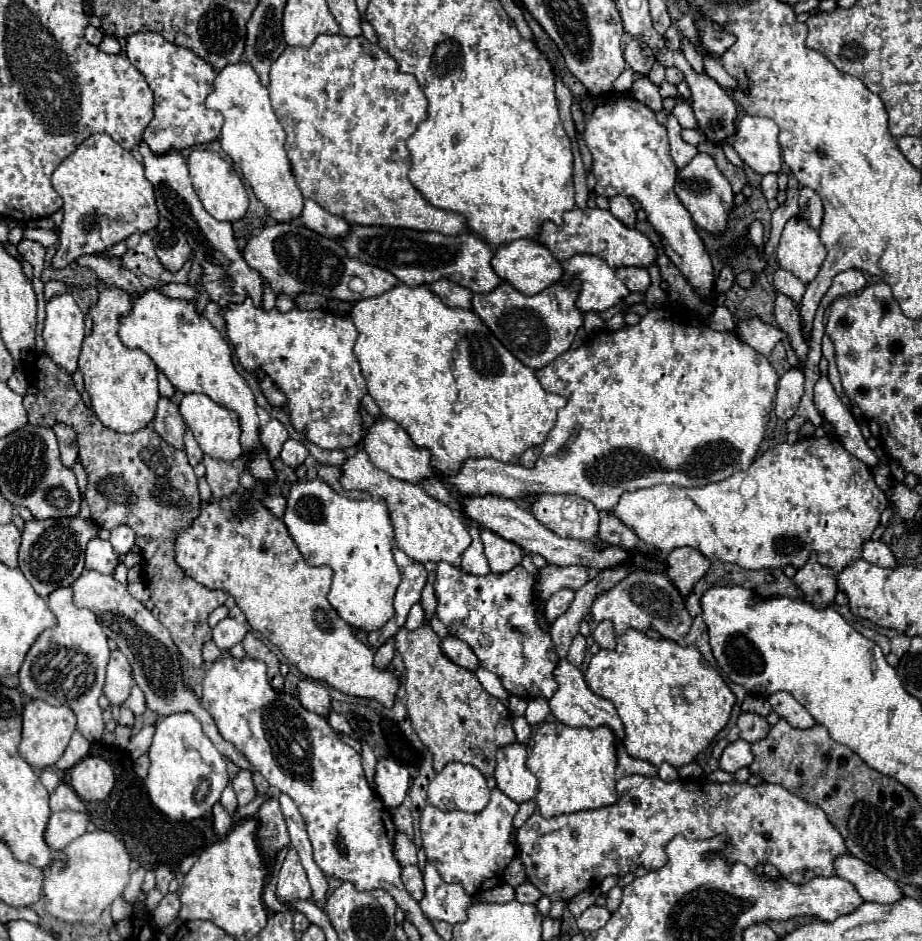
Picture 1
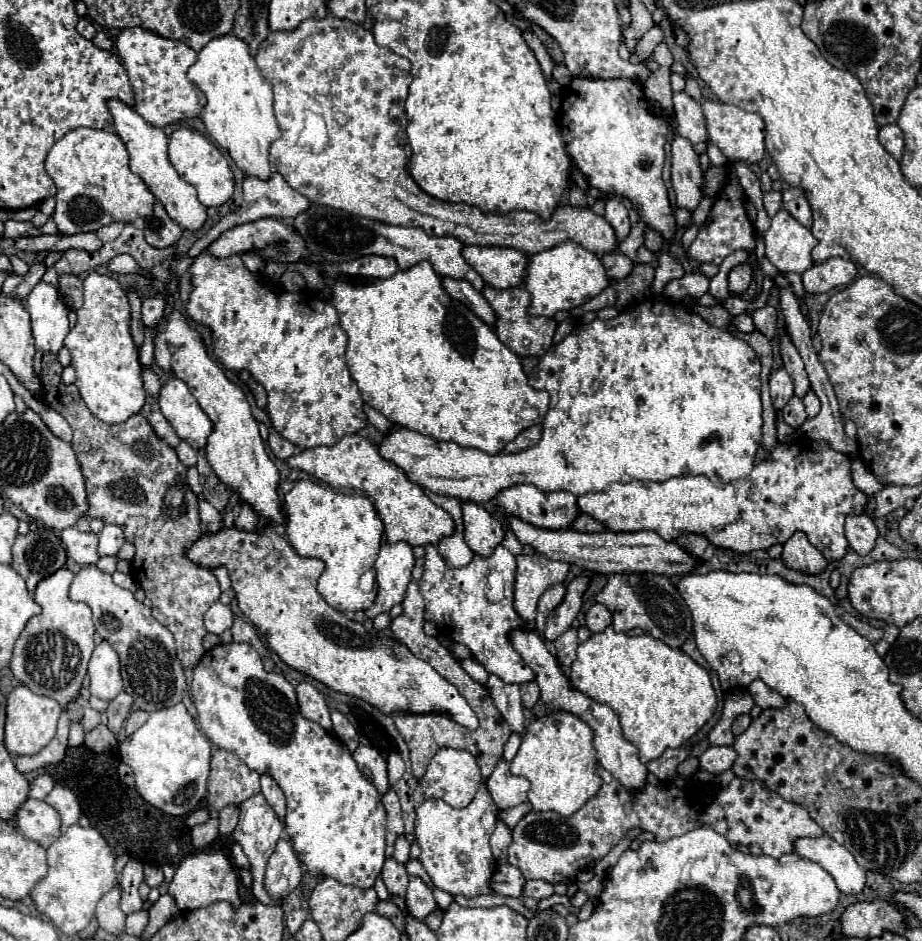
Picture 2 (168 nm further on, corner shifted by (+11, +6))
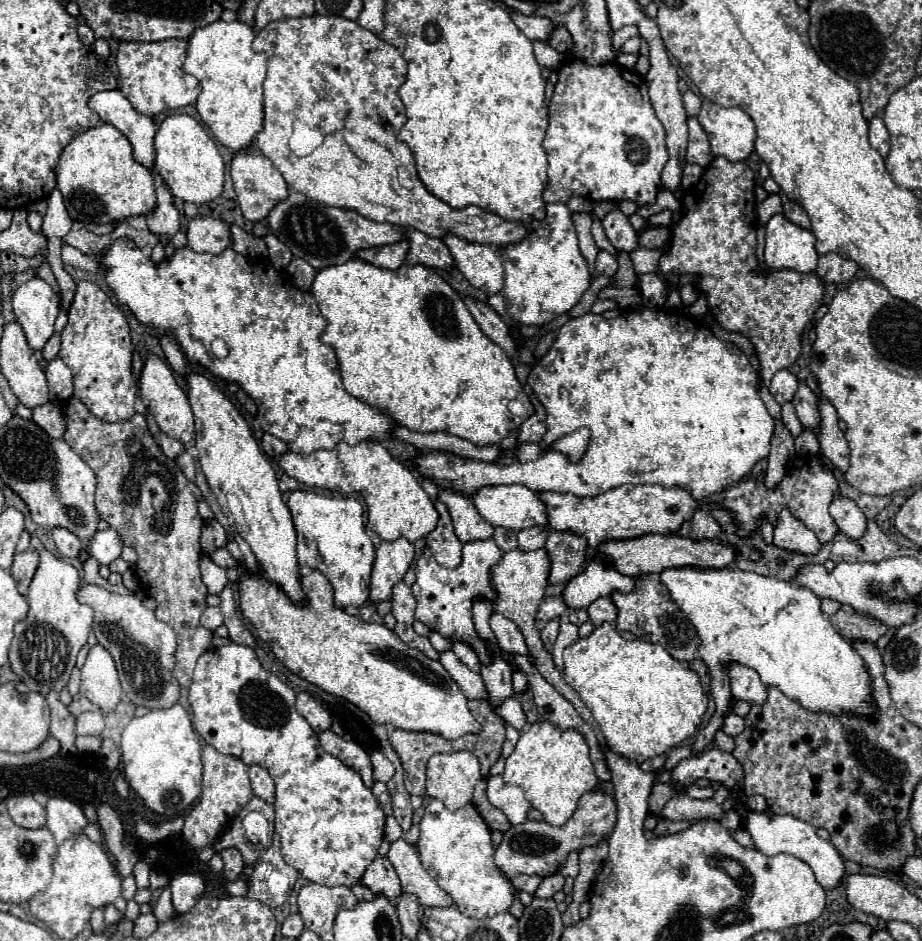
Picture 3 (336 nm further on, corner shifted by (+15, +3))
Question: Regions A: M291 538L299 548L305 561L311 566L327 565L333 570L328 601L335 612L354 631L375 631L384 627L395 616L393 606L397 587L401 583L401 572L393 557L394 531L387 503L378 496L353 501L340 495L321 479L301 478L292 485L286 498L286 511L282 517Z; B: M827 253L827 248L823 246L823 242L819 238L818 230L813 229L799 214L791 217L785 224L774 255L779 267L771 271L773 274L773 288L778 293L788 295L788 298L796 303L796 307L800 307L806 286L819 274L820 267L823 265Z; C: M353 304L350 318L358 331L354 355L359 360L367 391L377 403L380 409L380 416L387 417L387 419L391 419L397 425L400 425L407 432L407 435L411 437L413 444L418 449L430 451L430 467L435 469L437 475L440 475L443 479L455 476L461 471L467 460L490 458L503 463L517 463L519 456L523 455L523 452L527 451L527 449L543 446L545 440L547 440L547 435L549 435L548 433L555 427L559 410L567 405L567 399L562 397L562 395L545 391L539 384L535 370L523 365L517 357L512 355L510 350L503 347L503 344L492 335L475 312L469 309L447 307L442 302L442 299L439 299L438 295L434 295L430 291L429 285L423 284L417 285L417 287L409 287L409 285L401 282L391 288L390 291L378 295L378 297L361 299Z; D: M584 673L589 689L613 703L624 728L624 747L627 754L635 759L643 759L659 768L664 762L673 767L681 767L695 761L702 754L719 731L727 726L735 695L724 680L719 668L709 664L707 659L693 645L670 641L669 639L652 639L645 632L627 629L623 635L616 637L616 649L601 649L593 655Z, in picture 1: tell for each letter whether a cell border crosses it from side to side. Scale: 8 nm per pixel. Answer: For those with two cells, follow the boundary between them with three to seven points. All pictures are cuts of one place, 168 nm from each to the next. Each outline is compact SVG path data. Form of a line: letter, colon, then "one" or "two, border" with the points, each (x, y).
A: one
B: two, border (779, 266), (789, 270), (806, 285)
C: one
D: one

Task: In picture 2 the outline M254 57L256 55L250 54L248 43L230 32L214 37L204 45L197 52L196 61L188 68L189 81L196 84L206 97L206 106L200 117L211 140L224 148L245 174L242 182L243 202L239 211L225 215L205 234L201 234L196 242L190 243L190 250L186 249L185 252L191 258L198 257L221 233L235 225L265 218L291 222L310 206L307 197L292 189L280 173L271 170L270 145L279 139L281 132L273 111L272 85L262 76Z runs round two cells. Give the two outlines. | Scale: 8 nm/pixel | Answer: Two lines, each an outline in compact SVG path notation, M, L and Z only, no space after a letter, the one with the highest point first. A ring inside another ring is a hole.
M230 32L227 35L214 37L200 49L200 52L197 52L196 61L188 68L187 76L206 97L206 106L200 117L206 125L211 140L227 151L245 175L267 180L272 174L269 162L270 145L275 139L279 139L281 132L273 111L272 85L262 76L254 57L256 55L250 54L248 43Z
M272 170L270 178L267 180L258 179L258 177L253 177L252 175L245 175L243 182L243 202L239 211L225 215L221 218L219 222L216 222L205 234L201 234L199 239L193 244L188 245L190 250L186 249L186 253L191 258L196 258L204 250L207 250L212 241L216 240L221 233L224 233L227 229L232 229L235 225L241 225L244 223L251 223L252 221L258 221L258 219L265 218L276 218L278 220L293 221L294 217L298 213L302 213L305 209L310 206L310 200L304 197L302 193L292 189L286 181L282 178L280 173Z

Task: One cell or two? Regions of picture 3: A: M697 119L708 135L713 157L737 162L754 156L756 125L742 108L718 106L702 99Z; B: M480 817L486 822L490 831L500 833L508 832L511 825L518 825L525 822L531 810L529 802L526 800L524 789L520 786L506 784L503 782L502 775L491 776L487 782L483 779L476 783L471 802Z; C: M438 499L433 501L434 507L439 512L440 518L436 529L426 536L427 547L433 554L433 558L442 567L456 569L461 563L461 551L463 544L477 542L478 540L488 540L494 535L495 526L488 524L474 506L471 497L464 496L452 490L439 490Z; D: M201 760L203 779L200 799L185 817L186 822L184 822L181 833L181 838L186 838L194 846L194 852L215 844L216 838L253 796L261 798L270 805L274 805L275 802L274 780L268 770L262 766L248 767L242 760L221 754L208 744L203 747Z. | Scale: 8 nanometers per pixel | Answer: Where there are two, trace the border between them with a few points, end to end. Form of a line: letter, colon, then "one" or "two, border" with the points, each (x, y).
A: one
B: two, border (485, 782), (484, 791), (487, 799), (503, 813), (511, 824)
C: two, border (438, 499), (447, 508), (455, 536), (462, 545)
D: two, border (248, 767), (248, 777), (254, 795)

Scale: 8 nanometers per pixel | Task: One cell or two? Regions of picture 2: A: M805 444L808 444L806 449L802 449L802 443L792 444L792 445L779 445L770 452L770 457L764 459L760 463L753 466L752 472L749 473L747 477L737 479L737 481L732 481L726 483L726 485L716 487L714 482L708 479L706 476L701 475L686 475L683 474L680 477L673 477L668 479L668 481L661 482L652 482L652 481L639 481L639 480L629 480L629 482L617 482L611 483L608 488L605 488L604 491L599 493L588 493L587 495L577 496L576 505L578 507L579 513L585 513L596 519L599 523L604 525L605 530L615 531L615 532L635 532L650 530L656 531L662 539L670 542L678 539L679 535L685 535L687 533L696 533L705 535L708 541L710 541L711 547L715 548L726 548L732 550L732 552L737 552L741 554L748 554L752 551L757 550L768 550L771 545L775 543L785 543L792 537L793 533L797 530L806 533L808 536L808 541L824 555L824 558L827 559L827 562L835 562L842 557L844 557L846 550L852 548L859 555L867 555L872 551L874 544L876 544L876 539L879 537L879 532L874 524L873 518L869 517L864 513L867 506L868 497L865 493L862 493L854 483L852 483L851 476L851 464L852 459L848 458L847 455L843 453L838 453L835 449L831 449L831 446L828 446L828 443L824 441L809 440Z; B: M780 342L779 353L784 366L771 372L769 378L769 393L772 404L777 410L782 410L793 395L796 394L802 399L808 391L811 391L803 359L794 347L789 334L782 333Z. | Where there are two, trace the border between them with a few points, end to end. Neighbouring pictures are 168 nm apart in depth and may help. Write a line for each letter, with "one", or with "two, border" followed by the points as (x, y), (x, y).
A: two, border (863, 512), (849, 514), (844, 520), (844, 535), (849, 547)
B: two, border (782, 367), (789, 375), (795, 393)

